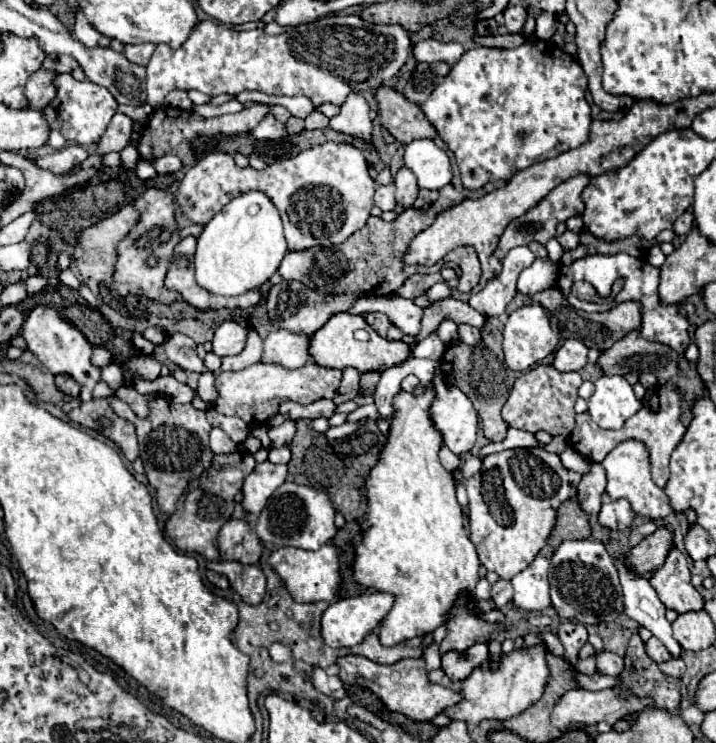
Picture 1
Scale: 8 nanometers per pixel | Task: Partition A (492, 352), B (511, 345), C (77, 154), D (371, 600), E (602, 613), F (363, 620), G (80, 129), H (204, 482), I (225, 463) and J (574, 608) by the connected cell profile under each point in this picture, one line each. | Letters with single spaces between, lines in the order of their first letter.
A
B
C
D F
E J
G
H I

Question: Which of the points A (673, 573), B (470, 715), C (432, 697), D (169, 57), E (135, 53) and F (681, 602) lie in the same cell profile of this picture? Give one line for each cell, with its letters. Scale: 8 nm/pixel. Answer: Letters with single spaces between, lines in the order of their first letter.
A F
B
C
D
E

